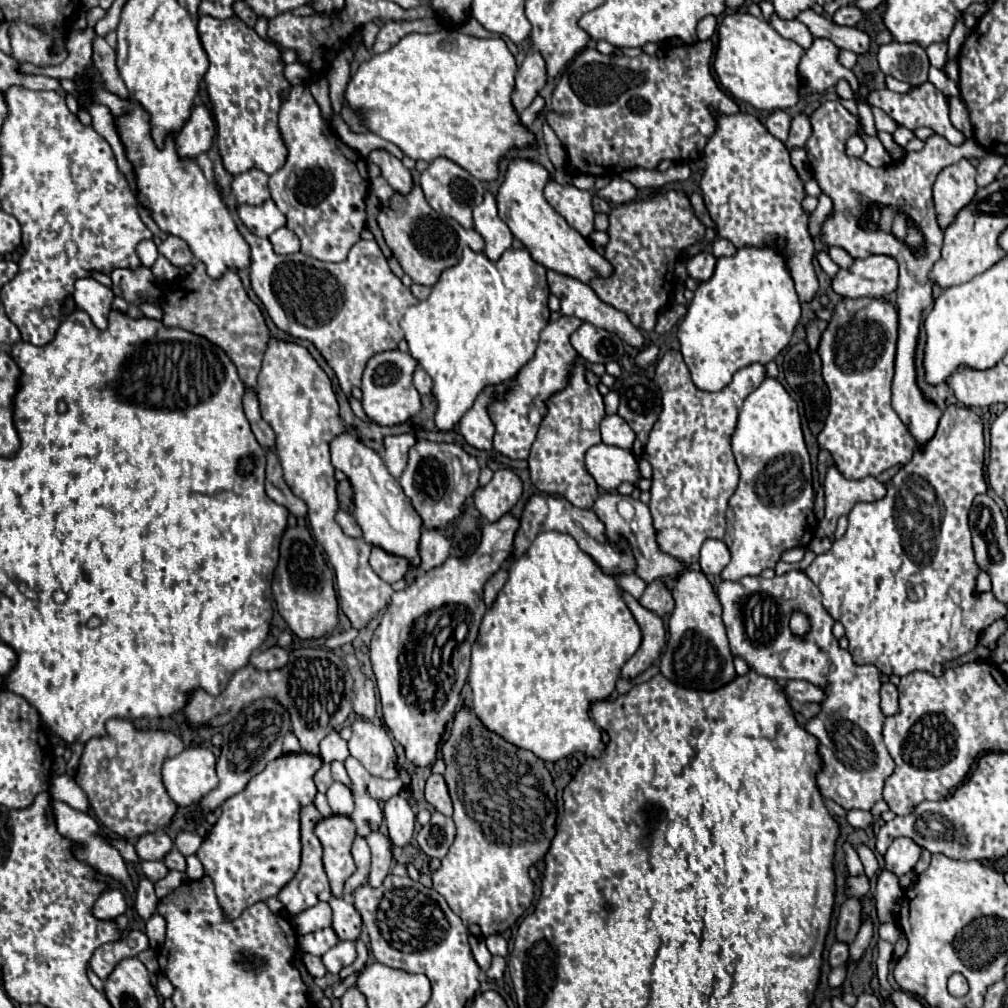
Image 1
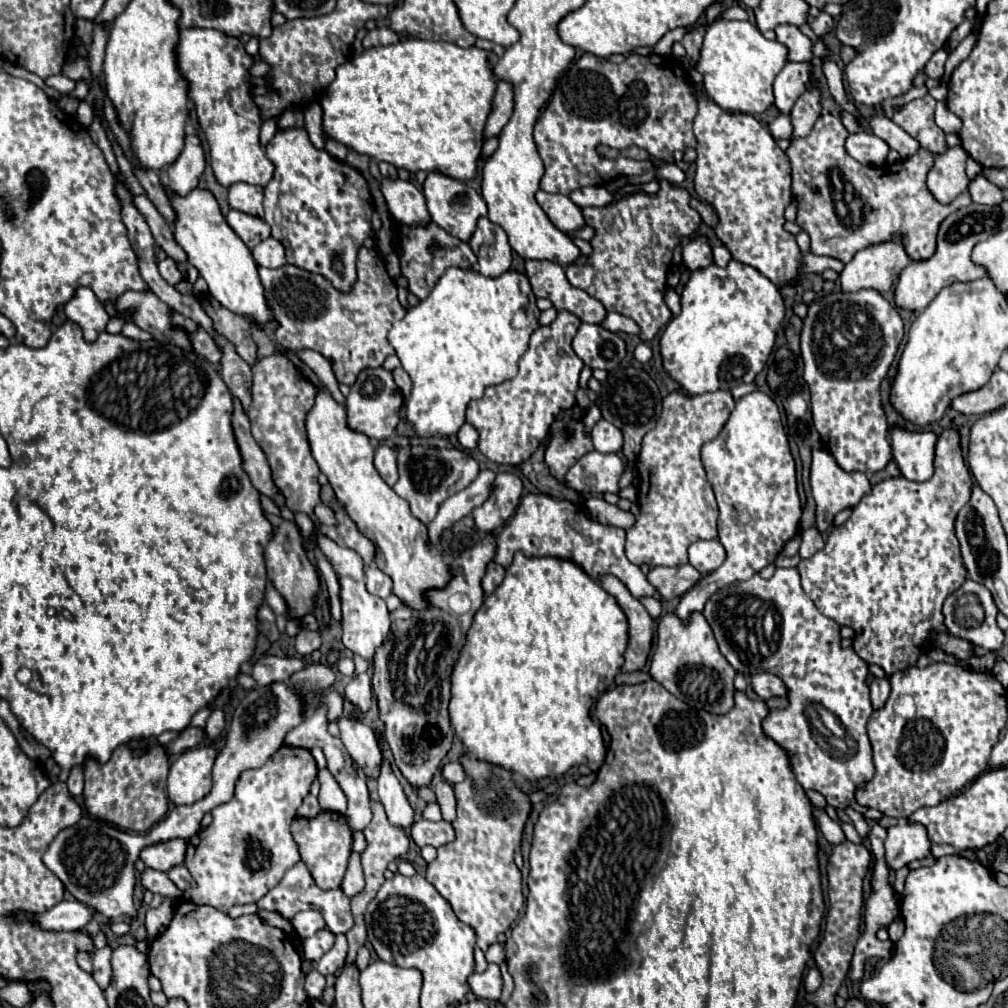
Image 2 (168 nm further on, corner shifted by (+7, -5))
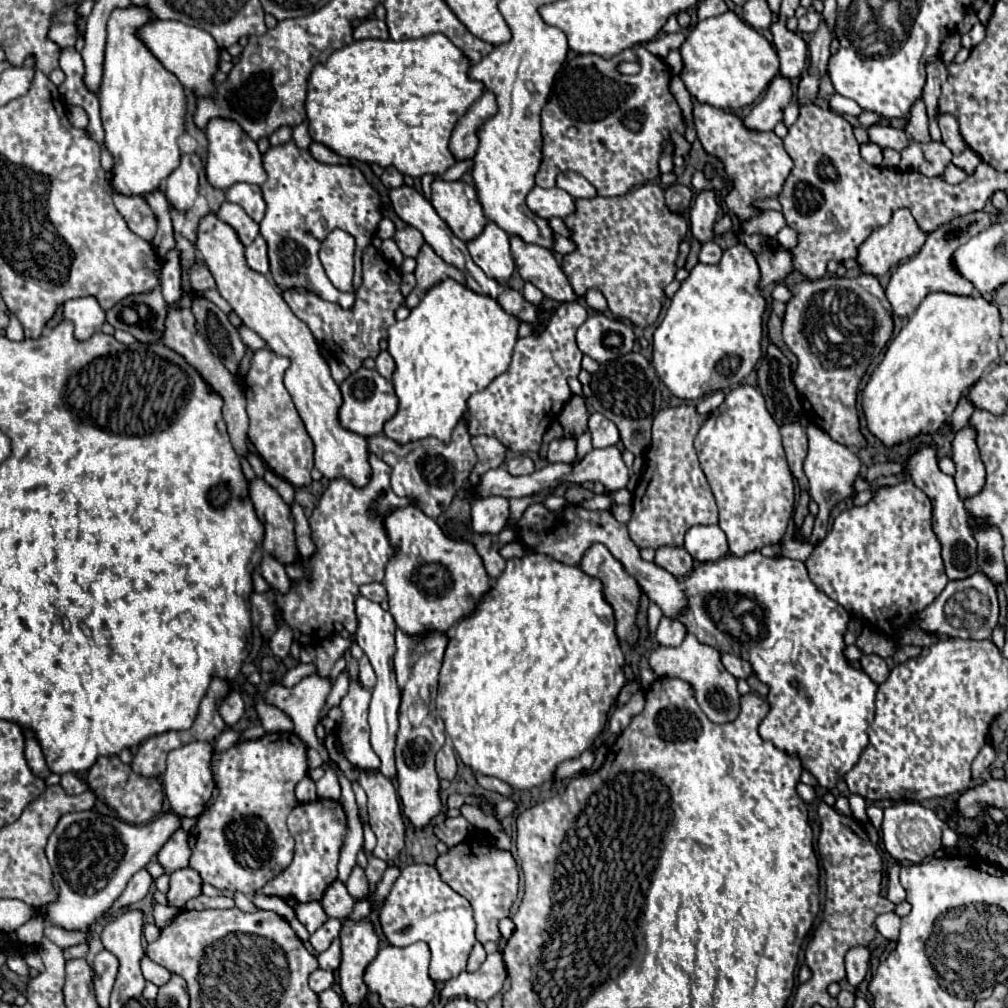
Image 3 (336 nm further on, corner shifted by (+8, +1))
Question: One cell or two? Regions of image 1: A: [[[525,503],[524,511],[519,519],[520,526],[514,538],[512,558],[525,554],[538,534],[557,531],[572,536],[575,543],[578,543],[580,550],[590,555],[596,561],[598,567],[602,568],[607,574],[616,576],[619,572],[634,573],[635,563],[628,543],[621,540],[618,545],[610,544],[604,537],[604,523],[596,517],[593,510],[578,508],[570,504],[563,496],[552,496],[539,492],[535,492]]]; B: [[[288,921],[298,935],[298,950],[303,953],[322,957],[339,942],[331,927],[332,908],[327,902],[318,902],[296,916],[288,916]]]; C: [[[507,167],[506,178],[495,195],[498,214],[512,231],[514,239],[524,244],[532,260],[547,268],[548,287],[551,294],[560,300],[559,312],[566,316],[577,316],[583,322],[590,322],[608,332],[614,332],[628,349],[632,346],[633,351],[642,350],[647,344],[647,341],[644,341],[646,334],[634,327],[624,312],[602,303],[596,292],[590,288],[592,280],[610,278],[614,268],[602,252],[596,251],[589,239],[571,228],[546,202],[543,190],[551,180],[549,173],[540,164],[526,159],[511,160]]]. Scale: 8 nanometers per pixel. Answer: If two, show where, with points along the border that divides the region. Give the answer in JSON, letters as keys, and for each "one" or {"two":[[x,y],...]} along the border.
{"A":"one","B":{"two":[[330,927],[322,927],[298,936]]},"C":{"two":[[547,270],[557,271],[588,285]]}}

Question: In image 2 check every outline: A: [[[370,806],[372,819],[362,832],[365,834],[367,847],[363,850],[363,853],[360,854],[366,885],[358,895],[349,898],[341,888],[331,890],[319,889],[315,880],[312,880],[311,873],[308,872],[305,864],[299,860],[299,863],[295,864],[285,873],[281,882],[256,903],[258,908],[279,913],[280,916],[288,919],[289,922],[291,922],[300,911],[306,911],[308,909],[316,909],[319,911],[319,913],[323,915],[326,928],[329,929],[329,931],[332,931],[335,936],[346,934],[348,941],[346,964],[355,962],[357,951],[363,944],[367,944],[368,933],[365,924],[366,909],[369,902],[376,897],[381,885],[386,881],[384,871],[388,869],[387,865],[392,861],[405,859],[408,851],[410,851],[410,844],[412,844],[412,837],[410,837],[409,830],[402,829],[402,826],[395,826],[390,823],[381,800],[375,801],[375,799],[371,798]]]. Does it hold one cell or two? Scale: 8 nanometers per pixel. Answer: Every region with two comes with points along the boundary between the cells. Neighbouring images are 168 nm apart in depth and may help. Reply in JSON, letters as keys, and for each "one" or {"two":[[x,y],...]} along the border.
{"A":{"two":[[350,898],[349,907],[353,924],[346,933]]}}

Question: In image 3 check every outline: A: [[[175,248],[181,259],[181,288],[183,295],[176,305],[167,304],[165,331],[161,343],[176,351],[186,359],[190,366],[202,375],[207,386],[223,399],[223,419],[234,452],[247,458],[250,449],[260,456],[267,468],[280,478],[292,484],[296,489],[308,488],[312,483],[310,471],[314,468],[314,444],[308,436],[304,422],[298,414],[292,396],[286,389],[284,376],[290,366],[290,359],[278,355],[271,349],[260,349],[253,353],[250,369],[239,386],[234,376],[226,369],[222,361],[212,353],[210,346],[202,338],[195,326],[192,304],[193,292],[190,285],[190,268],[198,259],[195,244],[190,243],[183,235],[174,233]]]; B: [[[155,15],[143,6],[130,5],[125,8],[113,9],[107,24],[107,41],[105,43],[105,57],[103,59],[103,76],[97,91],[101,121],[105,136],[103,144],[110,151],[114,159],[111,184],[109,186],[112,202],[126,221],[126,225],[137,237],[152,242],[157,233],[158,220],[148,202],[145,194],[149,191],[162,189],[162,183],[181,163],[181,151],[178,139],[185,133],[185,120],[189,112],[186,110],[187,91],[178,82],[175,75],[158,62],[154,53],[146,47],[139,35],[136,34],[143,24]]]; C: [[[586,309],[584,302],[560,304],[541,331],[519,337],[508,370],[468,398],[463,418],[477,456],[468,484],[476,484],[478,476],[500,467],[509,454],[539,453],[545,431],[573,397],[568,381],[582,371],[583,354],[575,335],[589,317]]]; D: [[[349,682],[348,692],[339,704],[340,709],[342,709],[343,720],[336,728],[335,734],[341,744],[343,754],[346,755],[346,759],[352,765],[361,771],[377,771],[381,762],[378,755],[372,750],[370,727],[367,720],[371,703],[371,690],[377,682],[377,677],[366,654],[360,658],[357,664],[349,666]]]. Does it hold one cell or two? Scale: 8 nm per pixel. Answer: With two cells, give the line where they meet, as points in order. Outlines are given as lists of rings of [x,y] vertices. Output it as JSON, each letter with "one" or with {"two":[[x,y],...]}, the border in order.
{"A":{"two":[[243,386],[242,392],[246,402],[245,411],[248,417],[246,435],[250,448]]},"B":{"two":[[112,193],[124,193],[127,196],[143,197]]},"C":{"two":[[471,438],[479,434],[493,436],[506,449],[508,454]]},"D":{"two":[[357,663],[358,680],[370,690]]}}

